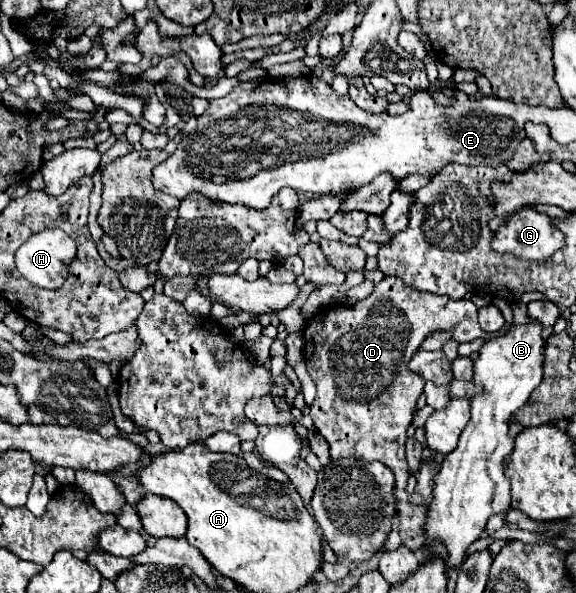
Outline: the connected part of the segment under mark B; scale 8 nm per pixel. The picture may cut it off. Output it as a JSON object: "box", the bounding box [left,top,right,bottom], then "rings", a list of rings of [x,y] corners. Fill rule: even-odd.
{"box":[427,318,545,566],"rings":[[[533,318],[529,324],[513,324],[507,334],[489,338],[475,360],[473,382],[481,384],[485,392],[471,398],[471,420],[461,432],[457,448],[441,464],[427,514],[427,536],[439,538],[447,546],[451,566],[463,562],[465,550],[483,534],[493,514],[509,510],[509,478],[503,466],[505,456],[513,450],[513,440],[507,434],[509,418],[543,380],[545,340],[541,332],[543,324]]]}

